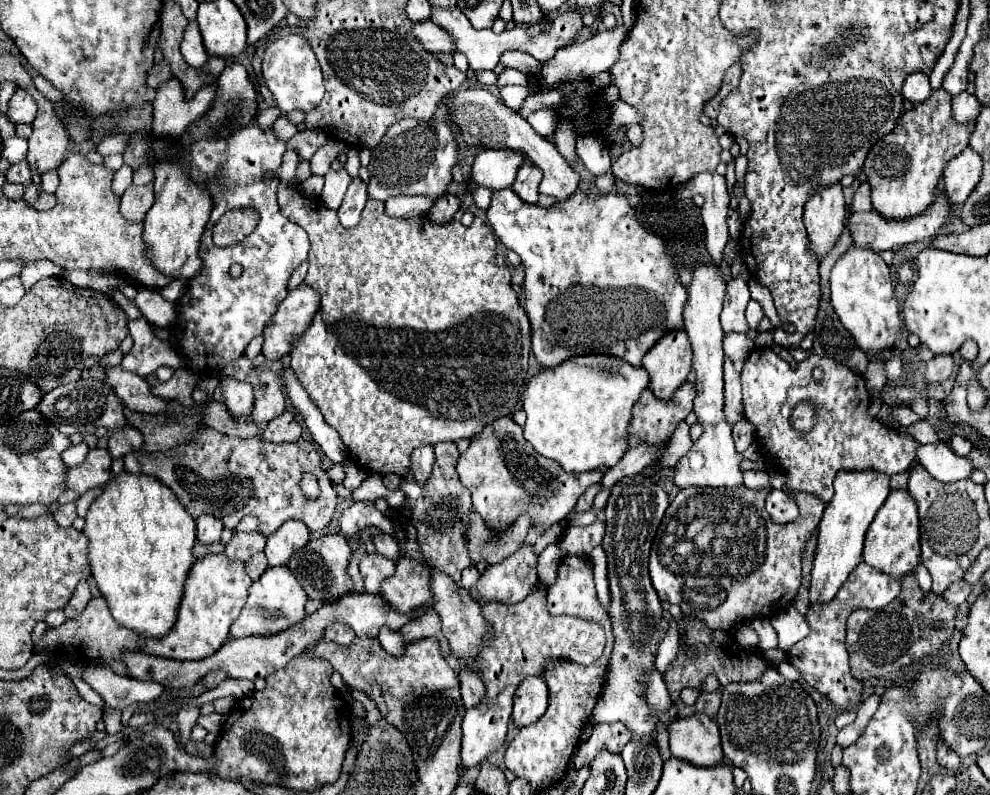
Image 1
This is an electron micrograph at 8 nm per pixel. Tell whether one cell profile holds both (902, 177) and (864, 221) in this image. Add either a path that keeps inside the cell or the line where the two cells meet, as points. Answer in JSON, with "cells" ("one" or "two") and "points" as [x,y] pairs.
{"cells":"two","points":[[873,209],[880,212],[886,218],[904,219],[925,212],[926,208],[929,208],[935,199]]}

